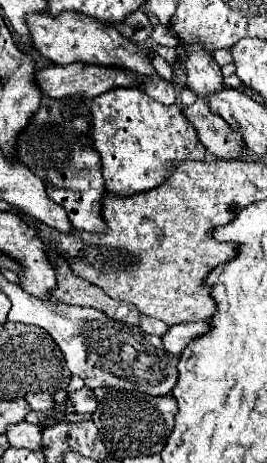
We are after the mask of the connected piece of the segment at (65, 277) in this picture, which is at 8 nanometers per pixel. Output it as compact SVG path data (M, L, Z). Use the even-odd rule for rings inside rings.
M62 257L56 259L56 277L58 277L58 289L52 293L52 297L66 305L82 305L82 307L94 307L102 313L106 313L112 319L118 319L120 301L110 299L100 287L76 277L72 269L62 261Z

